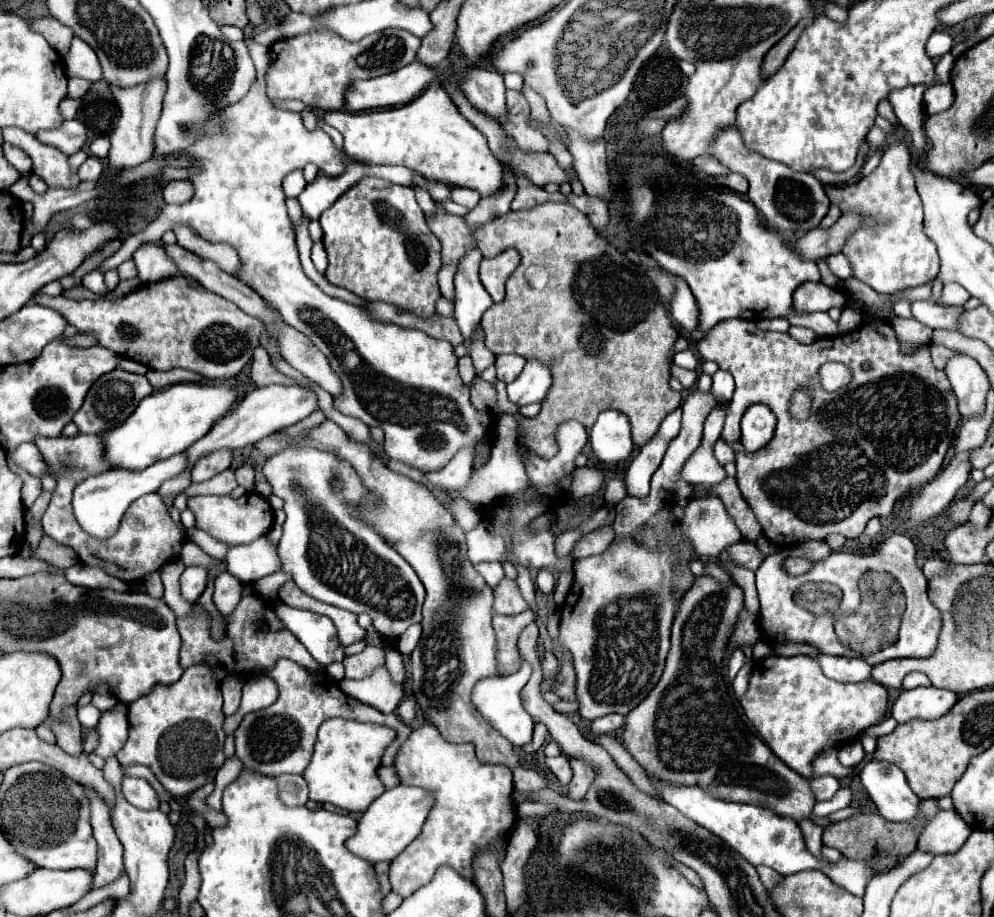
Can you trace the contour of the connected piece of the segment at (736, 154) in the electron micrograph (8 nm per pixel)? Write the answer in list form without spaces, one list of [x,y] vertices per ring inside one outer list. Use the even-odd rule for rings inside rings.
[[[728,126],[728,128],[718,130],[714,144],[712,144],[712,156],[718,162],[722,162],[730,172],[740,172],[748,178],[748,182],[750,182],[748,198],[758,208],[758,212],[764,214],[768,226],[774,230],[808,232],[812,228],[818,228],[818,224],[822,222],[822,218],[826,216],[826,212],[830,208],[830,200],[824,192],[824,186],[814,174],[794,172],[792,168],[788,168],[780,162],[764,160],[760,154],[752,154],[752,152],[744,150],[740,132],[736,128]]]

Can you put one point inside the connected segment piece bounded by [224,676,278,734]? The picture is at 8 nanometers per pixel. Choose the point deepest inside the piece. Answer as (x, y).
(258, 692)

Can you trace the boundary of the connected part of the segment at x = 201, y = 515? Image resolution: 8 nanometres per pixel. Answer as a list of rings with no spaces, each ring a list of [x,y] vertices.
[[[256,492],[244,494],[238,500],[230,496],[194,496],[188,500],[188,508],[196,514],[196,528],[208,532],[212,538],[228,546],[248,544],[268,534],[274,524],[274,512],[272,512],[270,502]]]

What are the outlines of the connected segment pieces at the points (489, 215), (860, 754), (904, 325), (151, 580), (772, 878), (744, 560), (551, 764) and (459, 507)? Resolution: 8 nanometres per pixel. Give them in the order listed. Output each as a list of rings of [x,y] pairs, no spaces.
[[[504,166],[504,184],[498,192],[490,194],[490,196],[484,196],[478,206],[474,210],[470,210],[464,220],[470,228],[476,228],[476,226],[482,226],[484,222],[490,222],[506,212],[510,212],[510,202],[514,200],[514,194],[516,194],[516,174]]]
[[[854,742],[838,752],[838,762],[845,767],[857,766],[862,762],[862,758],[864,758],[864,750],[862,750],[860,742]]]
[[[892,318],[892,326],[896,330],[896,336],[900,338],[902,342],[902,348],[908,352],[912,350],[914,346],[920,346],[920,344],[926,344],[932,336],[932,328],[924,326],[924,324],[918,324],[914,318]]]
[[[152,572],[144,581],[147,594],[154,598],[162,598],[164,594],[164,586],[161,580],[160,572]]]
[[[758,866],[756,868],[758,870],[758,876],[760,876],[760,882],[768,888],[768,890],[772,890],[778,882],[780,882],[780,874],[776,874],[772,868],[766,868],[766,866]]]
[[[748,540],[728,546],[726,554],[728,554],[729,561],[742,566],[742,568],[748,568],[748,570],[756,570],[760,566],[760,562],[766,558],[760,554],[760,550],[756,550],[756,544],[748,542]]]
[[[560,754],[556,758],[546,758],[546,766],[560,780],[560,784],[568,784],[572,780],[572,768],[570,768],[568,758],[564,754]]]
[[[458,498],[458,500],[448,500],[446,508],[452,512],[454,520],[458,522],[458,526],[460,526],[464,532],[472,530],[472,526],[476,526],[476,522],[478,522],[478,518],[480,518],[476,506],[470,504],[468,500],[462,500],[462,498]]]

